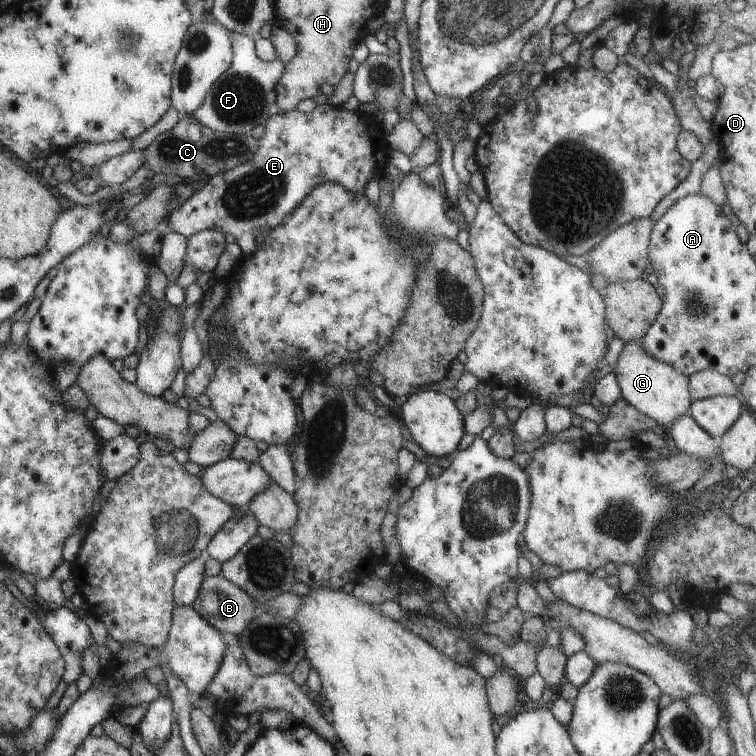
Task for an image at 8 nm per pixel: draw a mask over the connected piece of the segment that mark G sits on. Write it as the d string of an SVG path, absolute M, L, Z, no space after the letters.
M639 341L623 343L618 355L615 355L612 373L615 375L621 396L641 414L652 418L657 425L667 429L675 417L688 412L692 403L689 396L688 377L670 364L654 359L639 344Z

